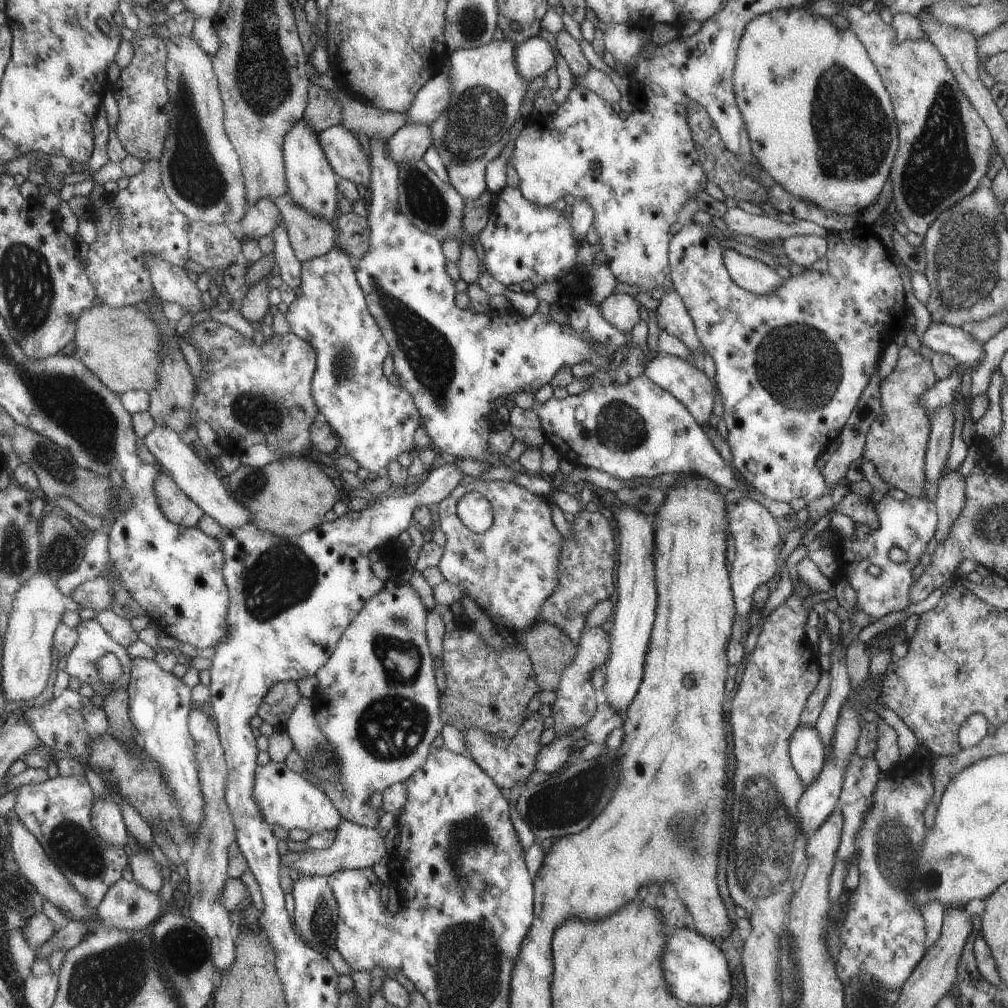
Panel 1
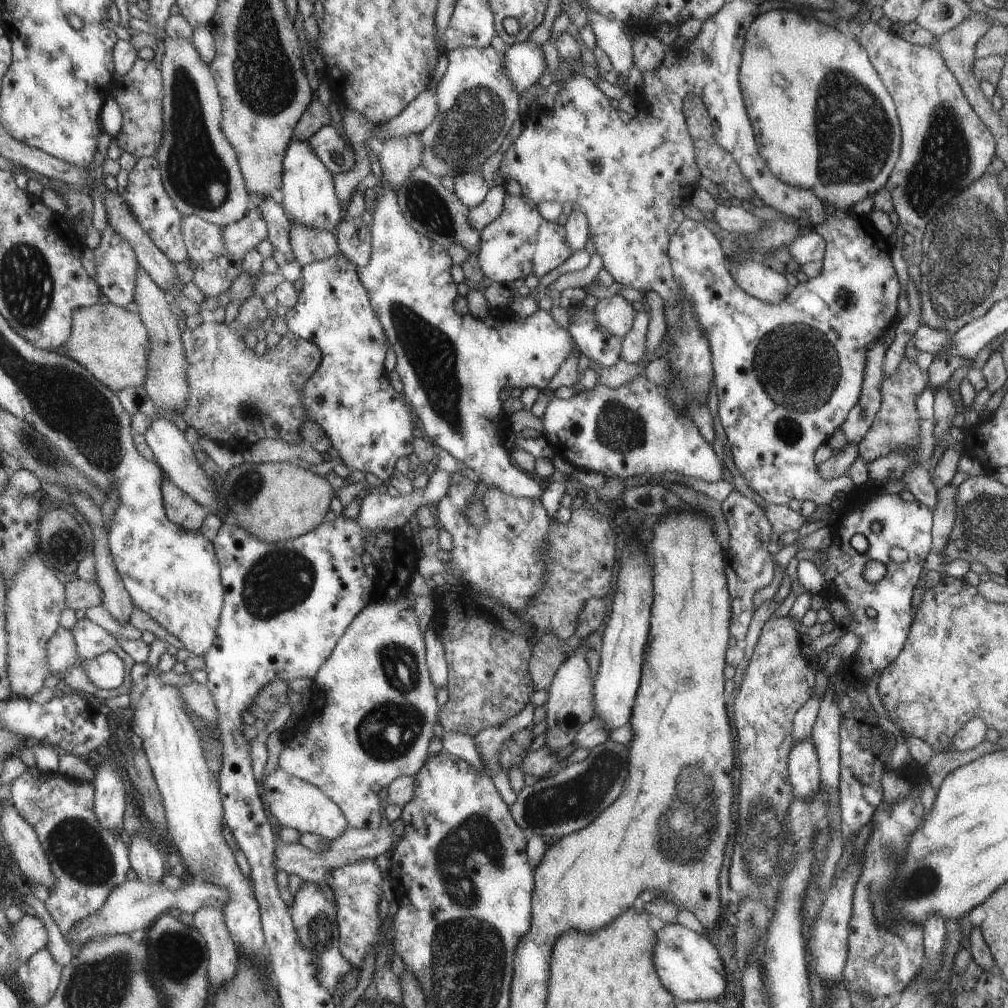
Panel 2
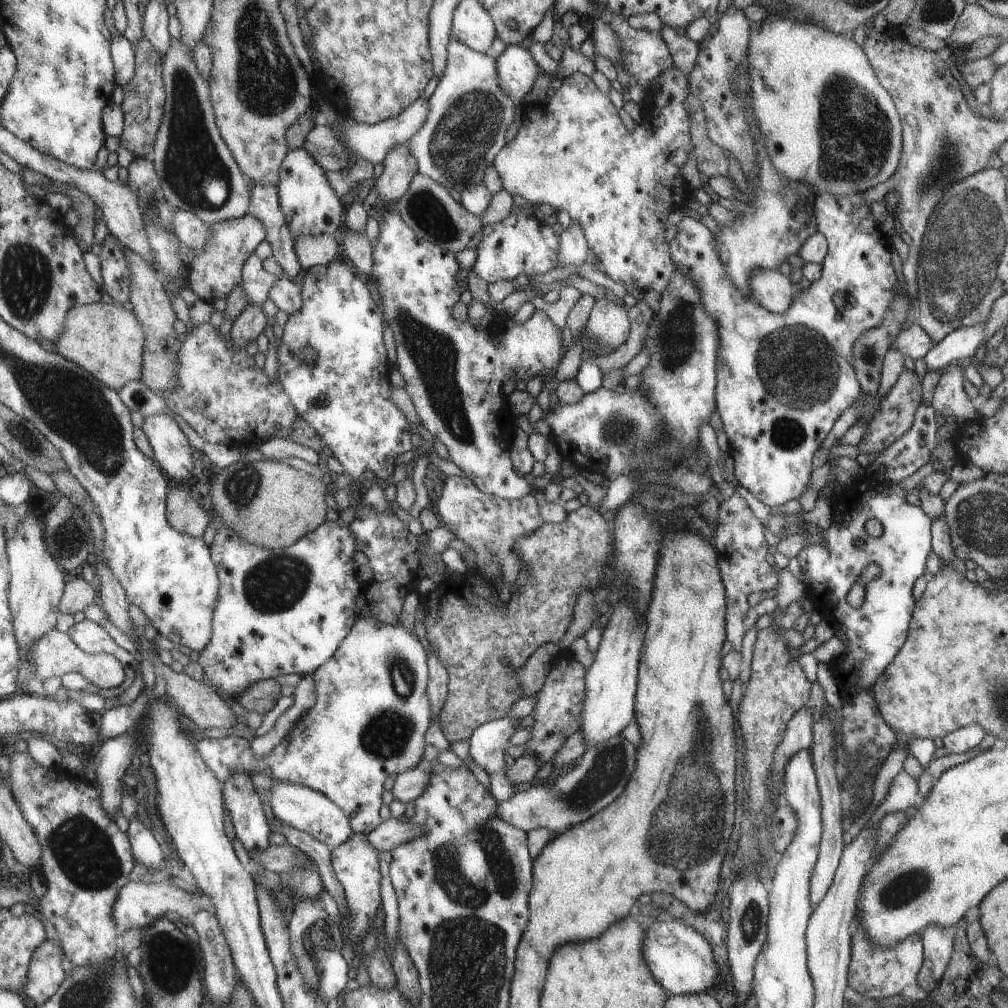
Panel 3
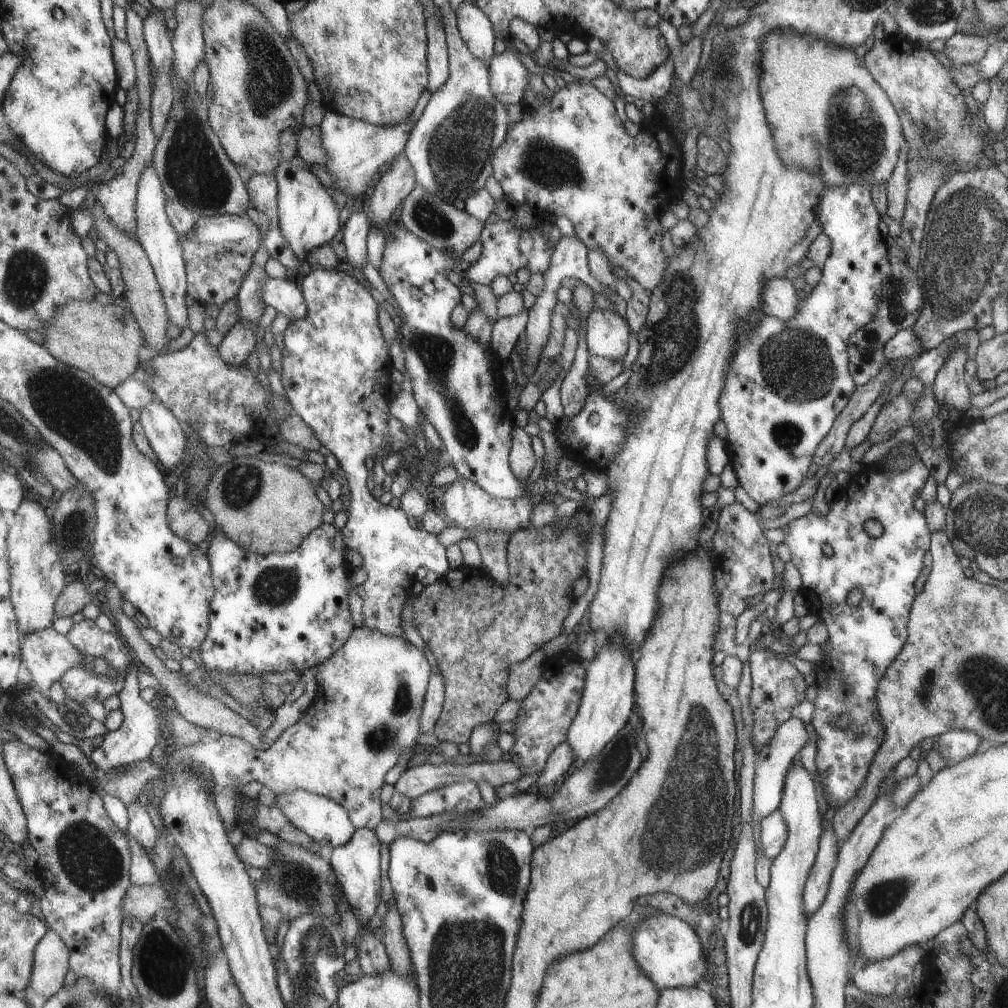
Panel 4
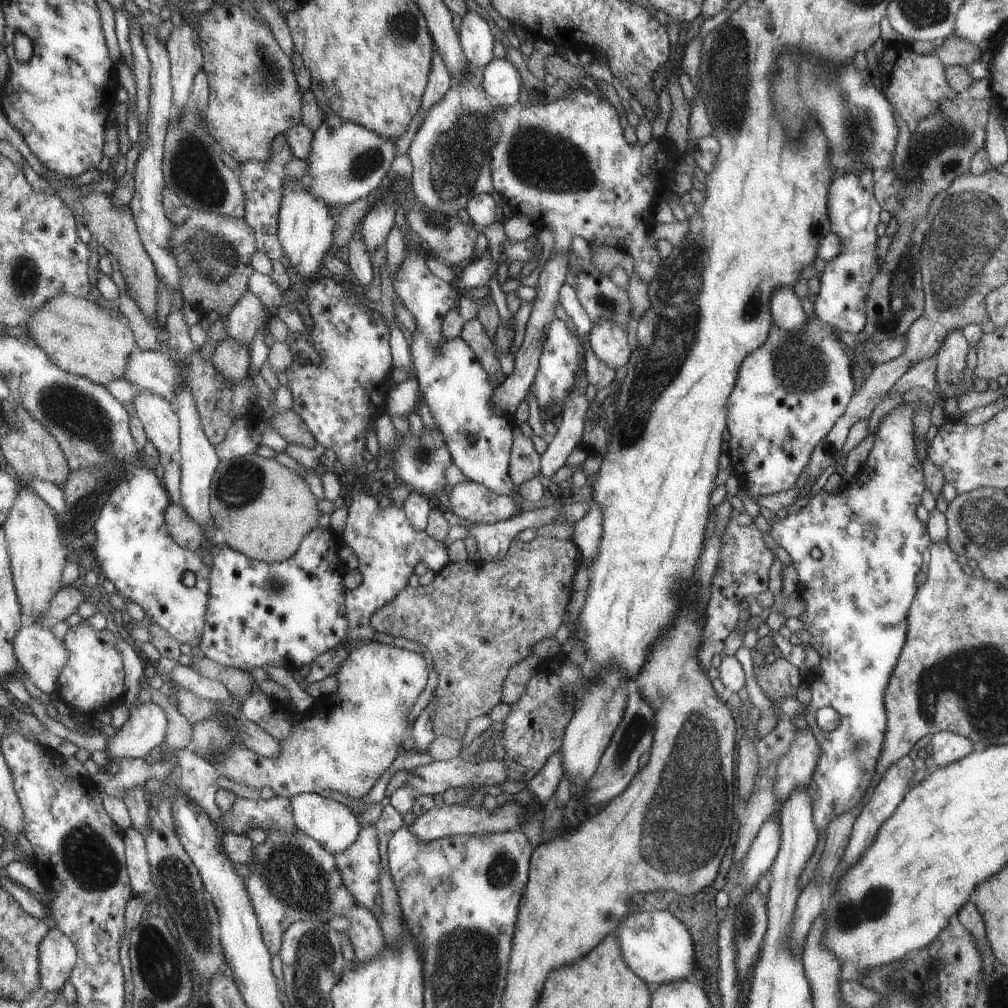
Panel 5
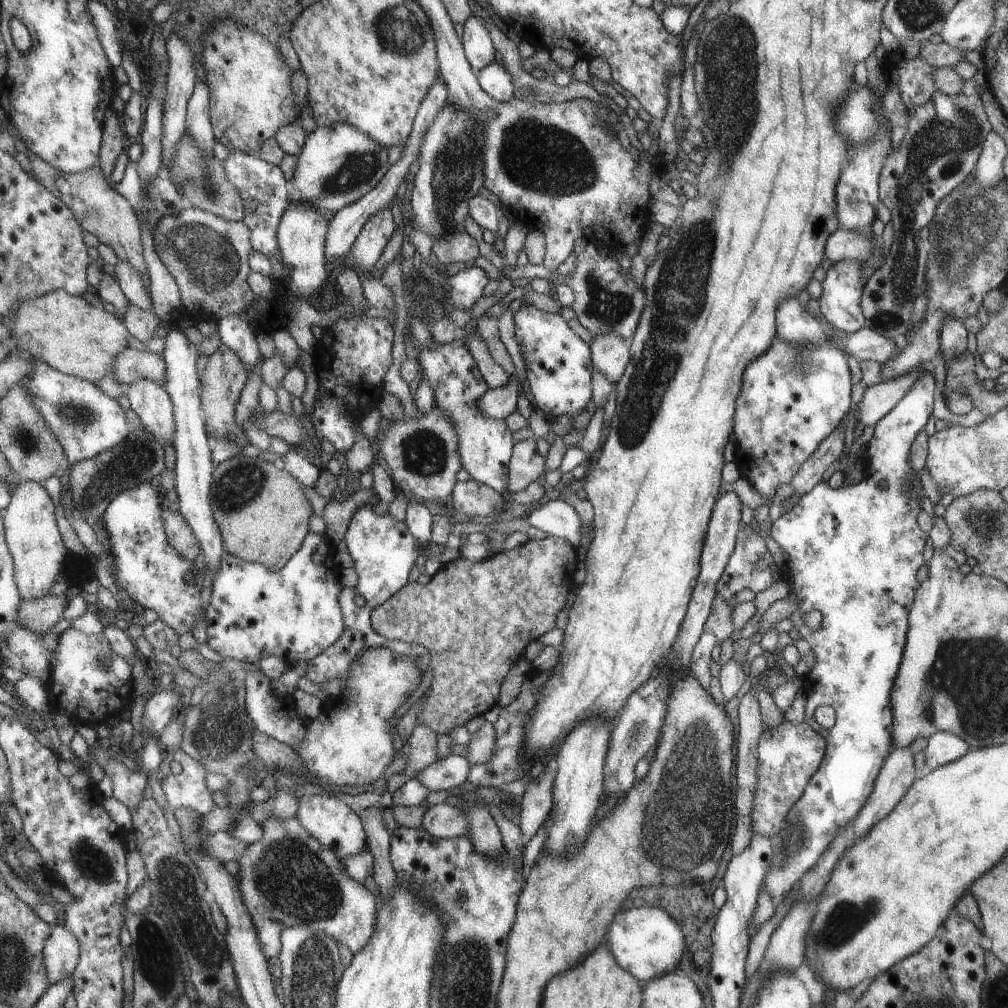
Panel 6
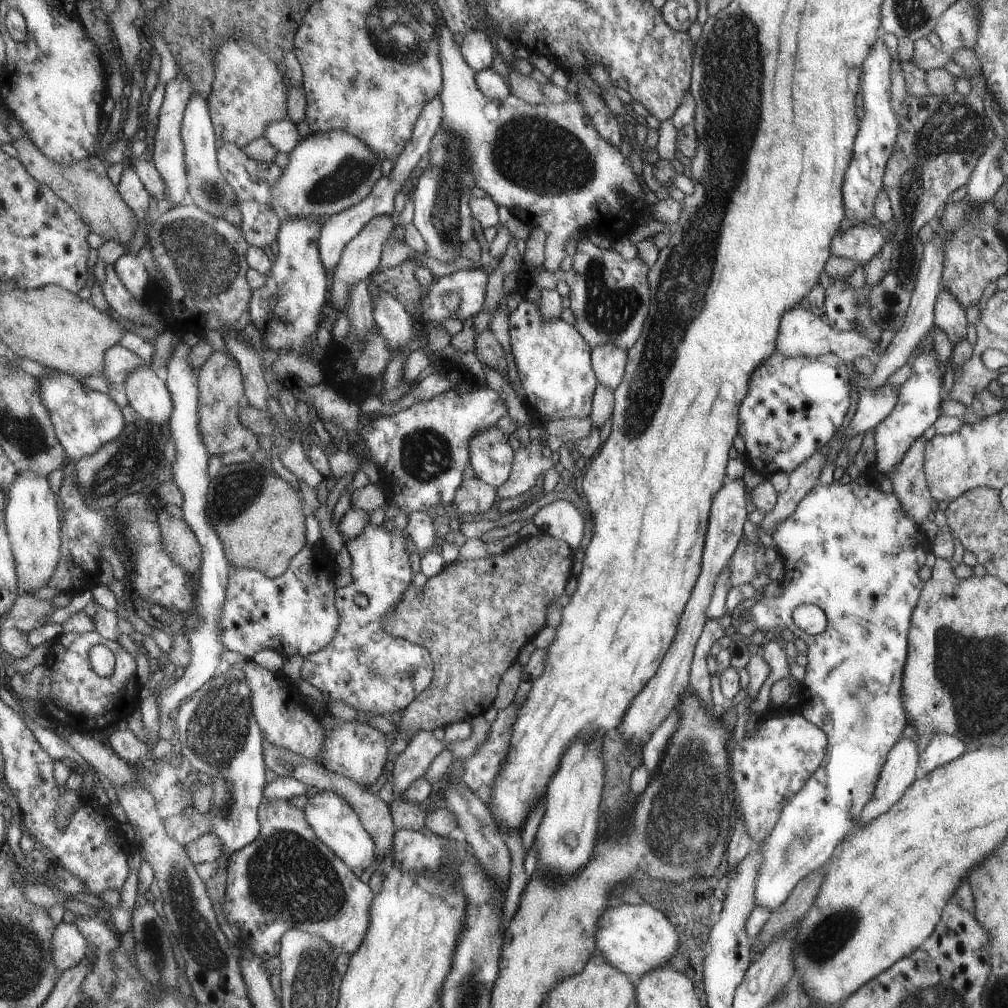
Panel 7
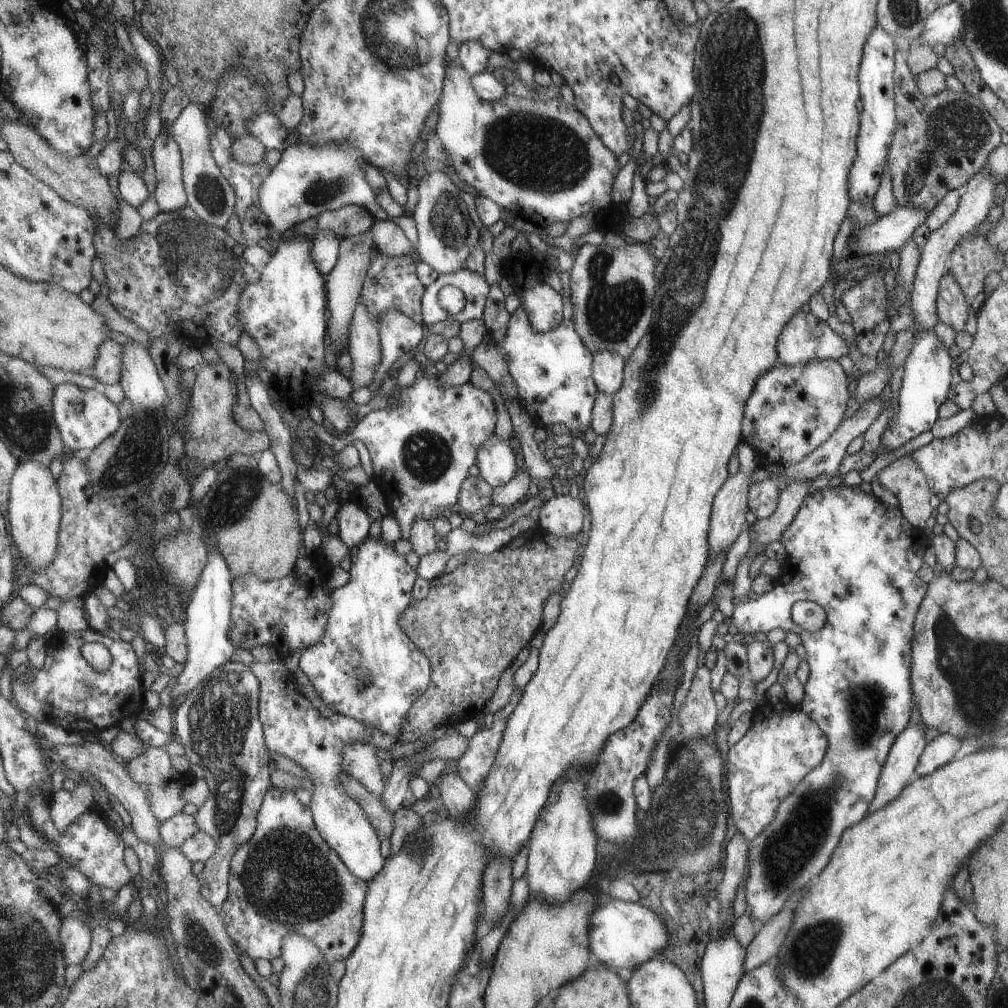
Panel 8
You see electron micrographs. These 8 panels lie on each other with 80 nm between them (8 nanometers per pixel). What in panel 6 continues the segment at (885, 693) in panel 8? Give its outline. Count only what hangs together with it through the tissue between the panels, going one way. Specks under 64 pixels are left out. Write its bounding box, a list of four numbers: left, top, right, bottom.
[762,372,935,900]

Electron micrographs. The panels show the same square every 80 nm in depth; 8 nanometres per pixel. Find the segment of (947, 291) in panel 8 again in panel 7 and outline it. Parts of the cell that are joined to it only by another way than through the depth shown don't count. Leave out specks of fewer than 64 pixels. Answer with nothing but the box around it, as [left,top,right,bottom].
[934,289,965,348]

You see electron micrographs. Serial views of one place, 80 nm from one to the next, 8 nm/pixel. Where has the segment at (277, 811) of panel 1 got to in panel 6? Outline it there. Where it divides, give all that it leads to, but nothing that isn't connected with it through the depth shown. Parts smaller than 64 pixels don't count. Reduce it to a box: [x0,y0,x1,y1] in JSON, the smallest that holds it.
[295,795,366,858]

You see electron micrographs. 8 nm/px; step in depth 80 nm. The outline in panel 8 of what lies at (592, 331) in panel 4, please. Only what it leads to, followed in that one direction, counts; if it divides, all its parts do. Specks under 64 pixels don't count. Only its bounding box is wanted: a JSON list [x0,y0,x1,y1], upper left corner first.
[592,349,624,395]

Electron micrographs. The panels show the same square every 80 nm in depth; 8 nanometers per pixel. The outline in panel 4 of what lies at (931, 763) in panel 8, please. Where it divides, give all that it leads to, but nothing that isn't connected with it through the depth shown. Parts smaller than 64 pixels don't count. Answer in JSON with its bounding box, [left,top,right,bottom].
[935,730,980,766]

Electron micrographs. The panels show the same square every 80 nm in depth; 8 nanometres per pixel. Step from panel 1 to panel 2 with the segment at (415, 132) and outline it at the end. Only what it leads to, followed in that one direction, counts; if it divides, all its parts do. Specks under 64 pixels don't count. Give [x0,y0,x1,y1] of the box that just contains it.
[378,133,423,190]

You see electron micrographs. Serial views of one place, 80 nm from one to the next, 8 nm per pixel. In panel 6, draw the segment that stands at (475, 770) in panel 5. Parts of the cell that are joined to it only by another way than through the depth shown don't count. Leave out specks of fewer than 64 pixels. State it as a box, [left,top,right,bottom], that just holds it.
[414,754,470,792]

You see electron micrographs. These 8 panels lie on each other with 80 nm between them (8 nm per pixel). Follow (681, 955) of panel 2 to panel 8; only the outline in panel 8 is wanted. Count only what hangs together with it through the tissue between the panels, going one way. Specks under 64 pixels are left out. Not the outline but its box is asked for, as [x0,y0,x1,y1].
[588,899,668,972]

